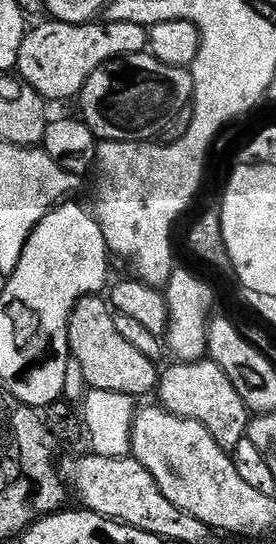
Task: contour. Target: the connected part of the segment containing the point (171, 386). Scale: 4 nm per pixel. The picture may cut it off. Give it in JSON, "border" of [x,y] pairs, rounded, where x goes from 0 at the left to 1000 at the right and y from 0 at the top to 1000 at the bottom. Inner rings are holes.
{"border":[[[761,658],[627,669],[623,676],[587,678],[569,715],[572,741],[634,765],[728,776],[743,790],[779,800],[779,809],[804,824],[851,825],[859,813],[895,800],[902,759],[873,724],[859,724],[844,702],[830,702],[830,688],[815,688],[815,680],[801,680],[801,673]]]}

